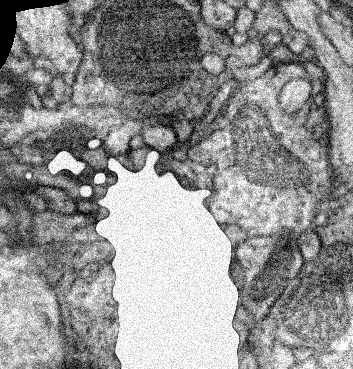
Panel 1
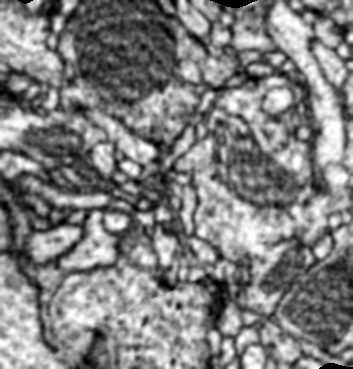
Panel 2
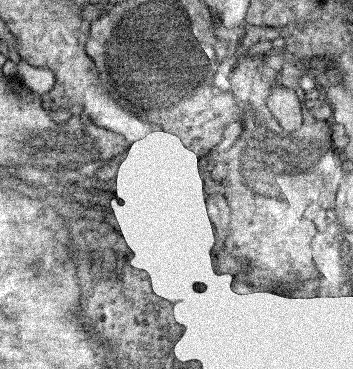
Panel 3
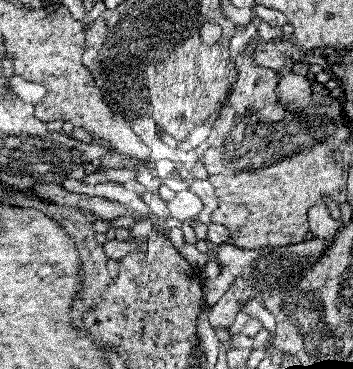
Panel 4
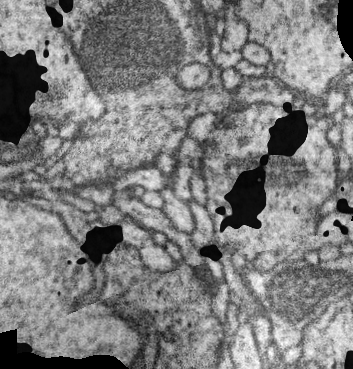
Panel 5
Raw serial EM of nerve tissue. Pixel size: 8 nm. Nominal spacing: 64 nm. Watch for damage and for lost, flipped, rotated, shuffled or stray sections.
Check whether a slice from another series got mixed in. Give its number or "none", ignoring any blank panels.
none

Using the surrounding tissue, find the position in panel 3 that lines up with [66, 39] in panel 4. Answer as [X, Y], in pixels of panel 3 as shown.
[71, 25]

